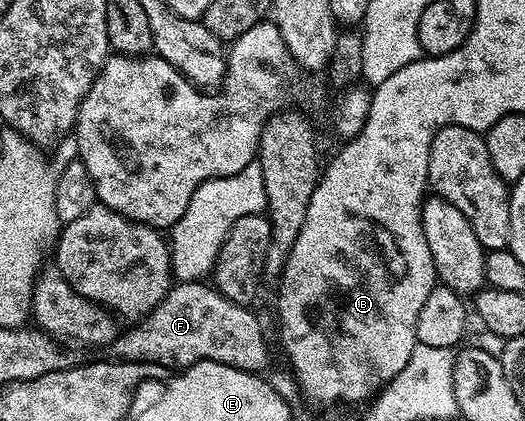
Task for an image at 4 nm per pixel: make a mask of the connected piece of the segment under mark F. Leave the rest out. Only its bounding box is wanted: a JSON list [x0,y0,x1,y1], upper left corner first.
[108,281,270,374]

